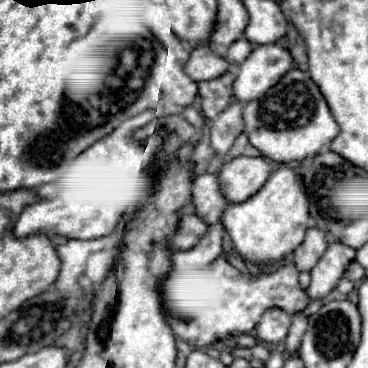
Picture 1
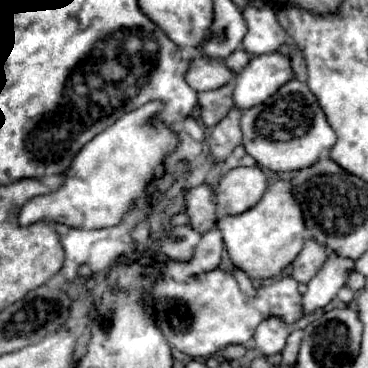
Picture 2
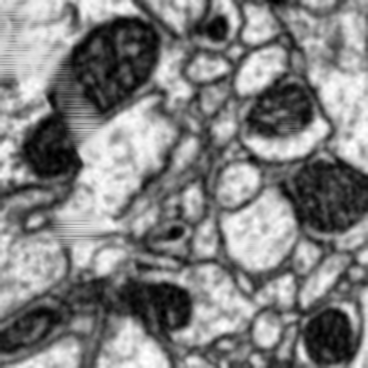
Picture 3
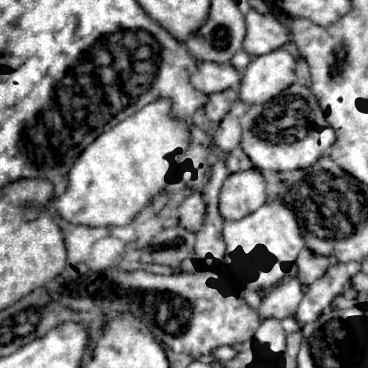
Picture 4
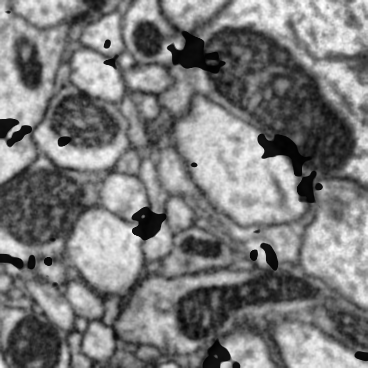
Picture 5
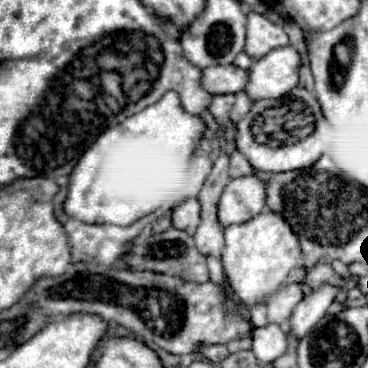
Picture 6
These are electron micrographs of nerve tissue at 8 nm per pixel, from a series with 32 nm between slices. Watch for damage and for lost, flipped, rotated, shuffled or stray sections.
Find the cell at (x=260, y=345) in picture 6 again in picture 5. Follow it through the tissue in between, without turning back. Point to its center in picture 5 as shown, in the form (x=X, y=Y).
(x=97, y=344)

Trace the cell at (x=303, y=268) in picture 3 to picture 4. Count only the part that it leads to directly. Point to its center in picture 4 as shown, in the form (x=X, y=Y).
(x=310, y=268)

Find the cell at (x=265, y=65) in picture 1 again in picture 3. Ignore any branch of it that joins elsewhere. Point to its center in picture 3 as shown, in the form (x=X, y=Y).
(x=262, y=67)

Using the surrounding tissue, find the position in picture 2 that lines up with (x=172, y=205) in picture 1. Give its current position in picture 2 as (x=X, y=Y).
(x=170, y=214)

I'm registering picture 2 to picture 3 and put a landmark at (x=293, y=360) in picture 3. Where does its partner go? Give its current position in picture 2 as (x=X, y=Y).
(x=297, y=367)

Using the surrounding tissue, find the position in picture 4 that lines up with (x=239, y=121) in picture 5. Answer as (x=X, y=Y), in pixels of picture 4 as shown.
(x=128, y=121)

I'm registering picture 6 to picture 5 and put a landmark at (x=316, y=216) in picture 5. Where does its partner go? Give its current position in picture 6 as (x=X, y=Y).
(x=51, y=216)

